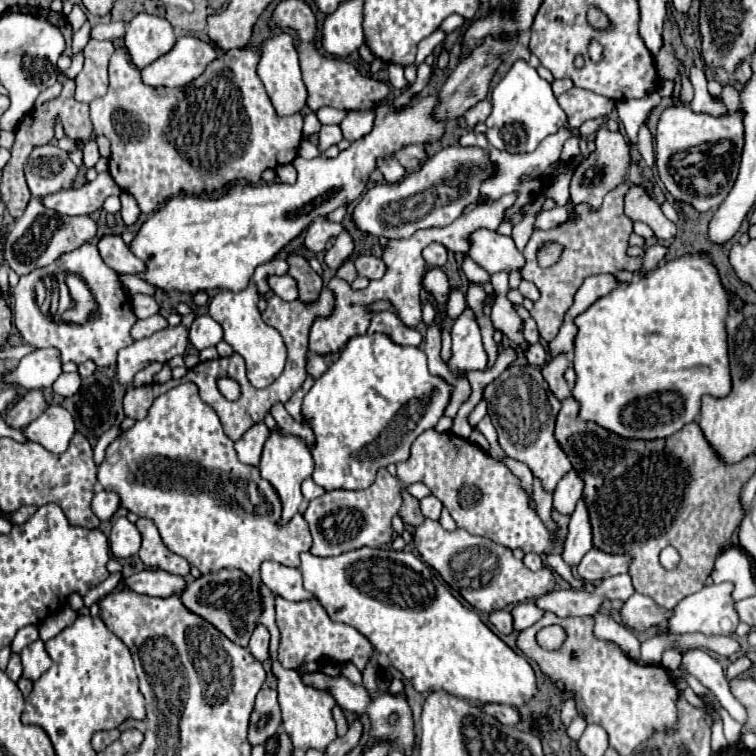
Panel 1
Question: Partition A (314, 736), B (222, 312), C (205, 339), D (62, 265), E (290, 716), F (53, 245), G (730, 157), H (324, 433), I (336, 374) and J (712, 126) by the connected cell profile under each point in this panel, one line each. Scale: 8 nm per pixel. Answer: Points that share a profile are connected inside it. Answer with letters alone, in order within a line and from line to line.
A E
B
C
D
F
G J
H I

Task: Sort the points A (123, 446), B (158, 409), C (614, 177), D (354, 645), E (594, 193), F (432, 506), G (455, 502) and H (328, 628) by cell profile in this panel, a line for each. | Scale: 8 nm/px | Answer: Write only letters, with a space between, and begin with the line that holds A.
A B
C E
D H
F
G

